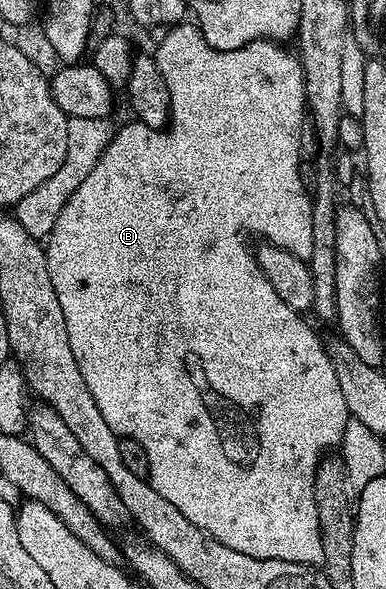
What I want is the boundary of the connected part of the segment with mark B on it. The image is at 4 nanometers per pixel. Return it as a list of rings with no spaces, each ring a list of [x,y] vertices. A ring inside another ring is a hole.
[[[195,24],[171,27],[157,46],[160,47],[154,50],[154,57],[158,72],[162,72],[170,92],[170,117],[166,129],[155,130],[135,120],[129,121],[129,126],[121,130],[119,127],[98,164],[94,164],[90,176],[78,184],[78,192],[74,192],[74,196],[66,200],[66,208],[58,212],[58,220],[54,220],[54,228],[44,246],[50,284],[54,284],[54,292],[58,292],[58,304],[66,320],[66,336],[70,336],[70,352],[74,352],[74,360],[78,360],[82,368],[86,388],[90,388],[90,396],[94,396],[102,420],[106,420],[120,438],[133,438],[146,448],[148,481],[158,496],[170,500],[170,504],[174,504],[190,524],[202,528],[211,538],[226,544],[226,548],[234,548],[234,552],[319,567],[322,563],[322,536],[312,485],[328,442],[340,440],[343,432],[340,426],[332,430],[332,422],[328,422],[328,430],[324,430],[316,418],[308,422],[308,382],[296,382],[296,390],[292,390],[292,382],[288,382],[288,370],[292,370],[292,366],[280,366],[280,378],[284,378],[284,382],[276,382],[276,362],[292,362],[292,358],[276,358],[276,310],[280,310],[282,300],[278,300],[278,292],[274,292],[270,280],[260,273],[256,255],[250,246],[248,250],[246,242],[250,236],[260,236],[260,239],[298,258],[306,260],[312,254],[312,200],[300,176],[302,130],[306,128],[307,113],[300,59],[293,51],[291,54],[284,50],[288,48],[283,45],[267,40],[251,42],[237,50],[215,50],[206,44]]]

